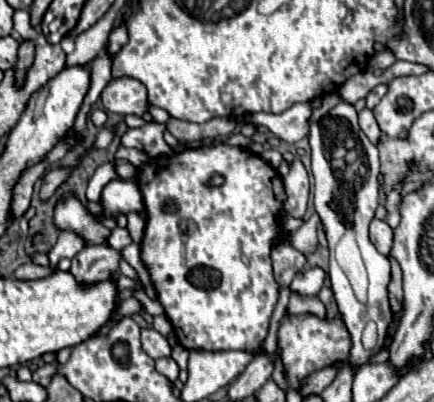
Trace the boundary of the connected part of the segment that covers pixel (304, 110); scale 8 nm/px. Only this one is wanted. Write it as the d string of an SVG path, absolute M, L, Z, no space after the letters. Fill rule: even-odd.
M308 103L294 105L278 115L270 113L254 113L247 117L249 122L268 127L276 137L286 143L296 143L308 135L308 119L312 115L312 107Z

